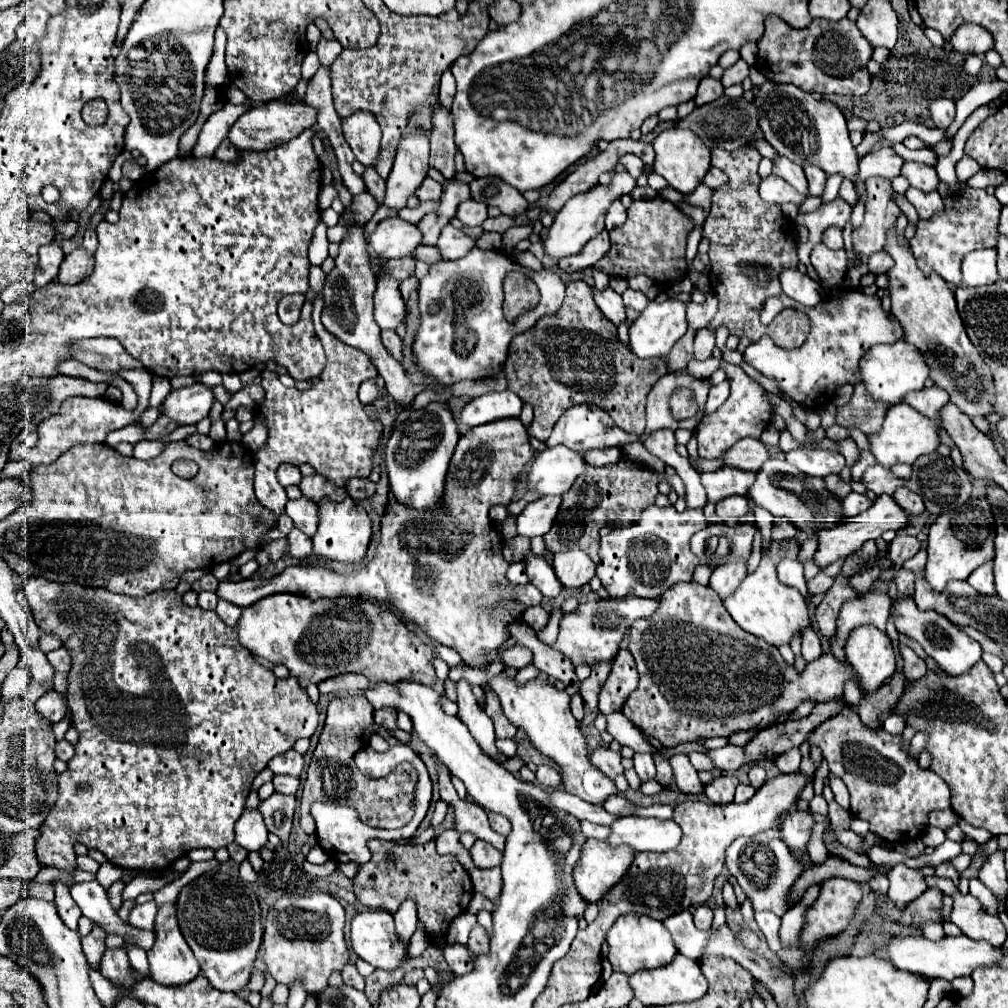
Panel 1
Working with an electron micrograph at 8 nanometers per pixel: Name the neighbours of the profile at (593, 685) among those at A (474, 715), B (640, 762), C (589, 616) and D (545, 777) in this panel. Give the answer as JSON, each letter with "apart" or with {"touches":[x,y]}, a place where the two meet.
{"A":"apart","B":"apart","C":{"touches":[601,662]},"D":"apart"}

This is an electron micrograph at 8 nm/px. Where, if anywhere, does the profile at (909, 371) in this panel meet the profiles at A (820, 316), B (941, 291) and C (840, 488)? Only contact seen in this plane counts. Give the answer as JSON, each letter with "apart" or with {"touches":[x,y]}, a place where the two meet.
{"A":{"touches":[868,349]},"B":{"touches":[919,353]},"C":"apart"}

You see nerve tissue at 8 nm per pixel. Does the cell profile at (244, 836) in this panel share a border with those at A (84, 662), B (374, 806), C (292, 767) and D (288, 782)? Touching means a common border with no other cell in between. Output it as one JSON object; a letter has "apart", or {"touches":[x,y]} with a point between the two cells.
{"A":{"touches":[235,824]},"B":"apart","C":"apart","D":"apart"}

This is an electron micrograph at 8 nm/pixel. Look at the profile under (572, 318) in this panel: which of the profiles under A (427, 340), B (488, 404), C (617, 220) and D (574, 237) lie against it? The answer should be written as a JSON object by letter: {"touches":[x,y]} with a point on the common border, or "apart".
{"A":{"touches":[531,326]},"B":{"touches":[516,393]},"C":"apart","D":"apart"}

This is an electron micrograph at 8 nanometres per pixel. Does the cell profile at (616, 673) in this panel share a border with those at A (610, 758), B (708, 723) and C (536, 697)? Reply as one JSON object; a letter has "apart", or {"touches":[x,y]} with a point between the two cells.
{"A":"apart","B":{"touches":[637,673]},"C":"apart"}

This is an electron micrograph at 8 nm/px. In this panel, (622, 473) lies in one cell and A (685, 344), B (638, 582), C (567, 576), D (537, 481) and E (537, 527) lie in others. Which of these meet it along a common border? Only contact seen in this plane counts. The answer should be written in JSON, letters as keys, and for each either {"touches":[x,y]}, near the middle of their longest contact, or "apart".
{"A":"apart","B":{"touches":[636,521]},"C":{"touches":[579,549]},"D":{"touches":[574,480]},"E":{"touches":[555,516]}}

